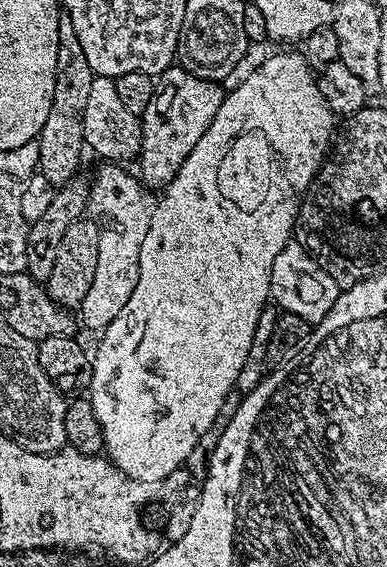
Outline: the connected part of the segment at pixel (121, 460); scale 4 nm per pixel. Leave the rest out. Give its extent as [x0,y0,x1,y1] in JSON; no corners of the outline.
[90,51,334,482]

